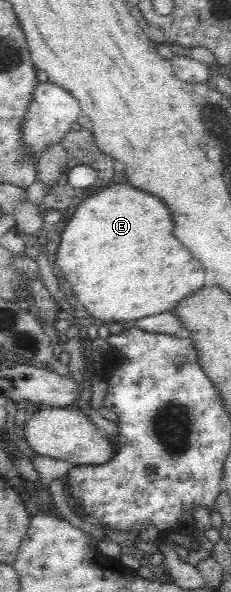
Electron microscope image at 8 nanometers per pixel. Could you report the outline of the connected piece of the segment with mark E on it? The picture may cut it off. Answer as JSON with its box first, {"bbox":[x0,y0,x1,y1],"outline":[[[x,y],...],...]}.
{"bbox":[56,185,206,323],"outline":[[[113,185],[83,200],[69,216],[57,249],[56,263],[67,281],[68,294],[99,323],[136,321],[175,308],[185,297],[203,289],[206,271],[175,237],[169,207],[155,195],[131,185]]]}

